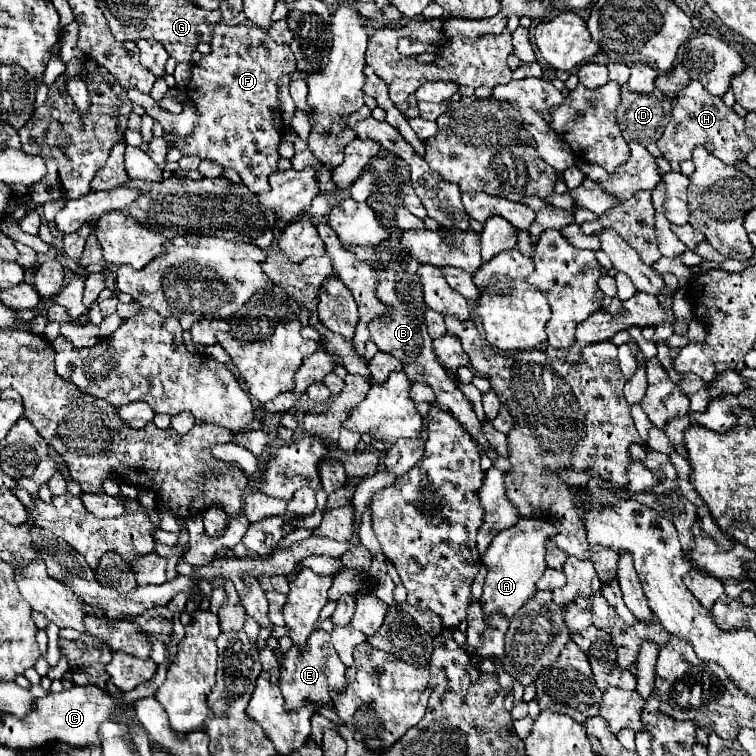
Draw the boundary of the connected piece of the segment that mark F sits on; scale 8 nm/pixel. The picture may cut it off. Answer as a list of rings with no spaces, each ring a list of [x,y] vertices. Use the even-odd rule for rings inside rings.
[[[246,19],[240,25],[226,25],[220,21],[214,27],[212,37],[212,51],[204,55],[194,67],[190,85],[186,89],[188,99],[194,103],[194,107],[202,113],[200,121],[194,127],[194,133],[178,141],[176,147],[184,155],[198,155],[200,159],[212,159],[220,163],[222,167],[232,167],[242,177],[242,183],[252,193],[268,191],[268,177],[278,171],[276,163],[280,159],[278,145],[282,139],[282,111],[280,111],[280,99],[278,99],[278,79],[282,75],[292,75],[296,71],[294,53],[290,51],[292,43],[292,31],[288,29],[288,19],[274,21],[270,31],[264,31],[262,27],[256,27],[250,19]]]

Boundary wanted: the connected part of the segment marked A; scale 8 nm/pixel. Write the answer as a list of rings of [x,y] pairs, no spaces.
[[[520,519],[514,527],[504,529],[496,535],[488,551],[482,555],[482,563],[488,569],[484,593],[482,593],[482,609],[486,613],[502,611],[506,617],[512,617],[536,591],[536,581],[542,577],[546,563],[544,551],[546,541],[556,535],[556,525],[552,519]]]

